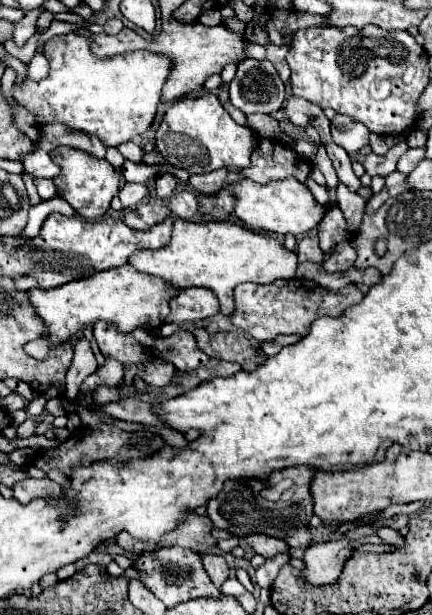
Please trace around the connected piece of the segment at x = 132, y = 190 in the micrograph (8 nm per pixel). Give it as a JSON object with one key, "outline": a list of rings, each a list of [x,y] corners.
{"outline":[[[125,184],[123,190],[119,192],[123,208],[133,208],[137,202],[141,202],[141,198],[147,196],[147,192],[149,190],[145,184]]]}

